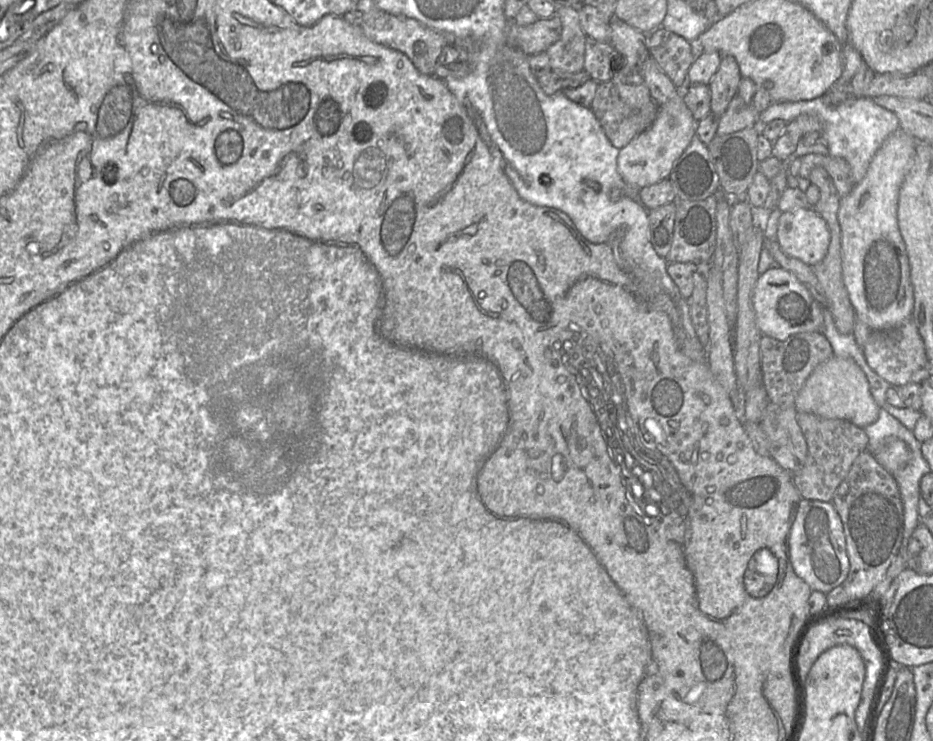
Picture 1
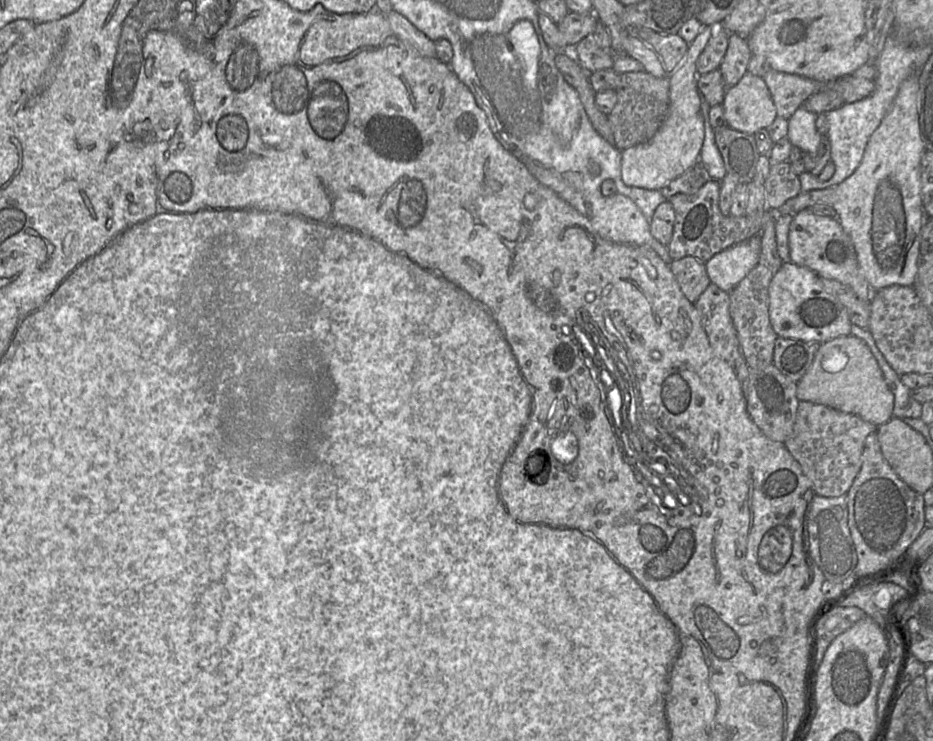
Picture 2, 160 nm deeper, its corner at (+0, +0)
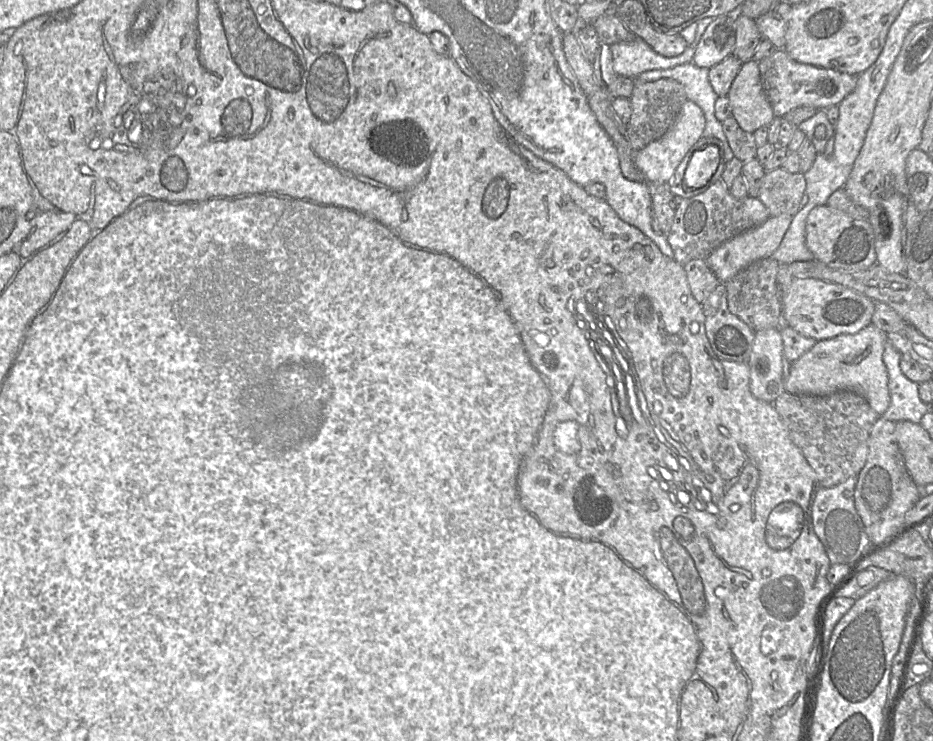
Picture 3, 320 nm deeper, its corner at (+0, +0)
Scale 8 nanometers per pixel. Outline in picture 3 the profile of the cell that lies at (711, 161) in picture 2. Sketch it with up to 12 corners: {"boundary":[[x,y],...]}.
{"boundary":[[694,63],[645,71],[635,82],[669,78],[705,115],[703,137],[722,142],[724,161],[733,152],[715,116],[719,97],[709,69]]}

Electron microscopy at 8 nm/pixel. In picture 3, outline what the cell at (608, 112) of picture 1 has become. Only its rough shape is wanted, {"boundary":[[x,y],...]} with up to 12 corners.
{"boundary":[[673,79],[635,82],[625,125],[632,150],[672,127],[687,100]]}

